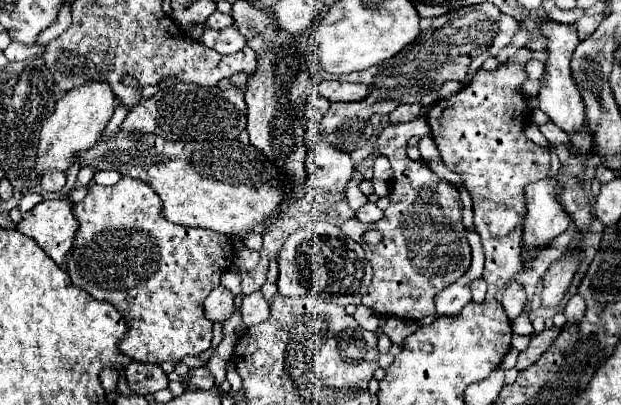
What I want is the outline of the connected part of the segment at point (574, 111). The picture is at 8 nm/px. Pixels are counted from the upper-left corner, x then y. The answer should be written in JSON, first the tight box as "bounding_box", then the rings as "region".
{"bounding_box":[537,22,585,134],"region":[[[545,22],[541,26],[543,36],[549,38],[549,58],[545,62],[545,80],[541,84],[541,90],[537,94],[537,108],[541,108],[551,122],[555,122],[563,132],[567,134],[577,134],[583,130],[585,126],[585,118],[583,118],[583,100],[579,98],[579,88],[575,86],[575,82],[571,82],[571,54],[575,50],[575,46],[579,44],[577,32],[573,24],[557,24],[557,22]]]}

